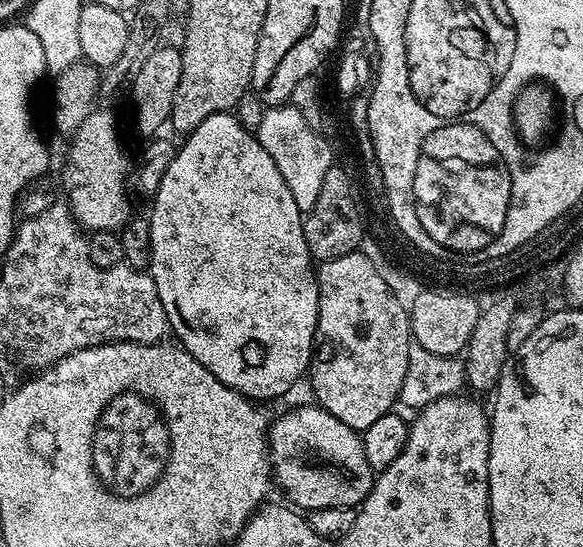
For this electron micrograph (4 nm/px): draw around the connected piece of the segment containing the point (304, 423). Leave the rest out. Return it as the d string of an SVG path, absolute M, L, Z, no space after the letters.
M298 406L271 421L268 445L273 481L299 511L341 506L358 508L374 486L376 472L368 464L368 456L364 456L361 433L336 420L323 406Z

